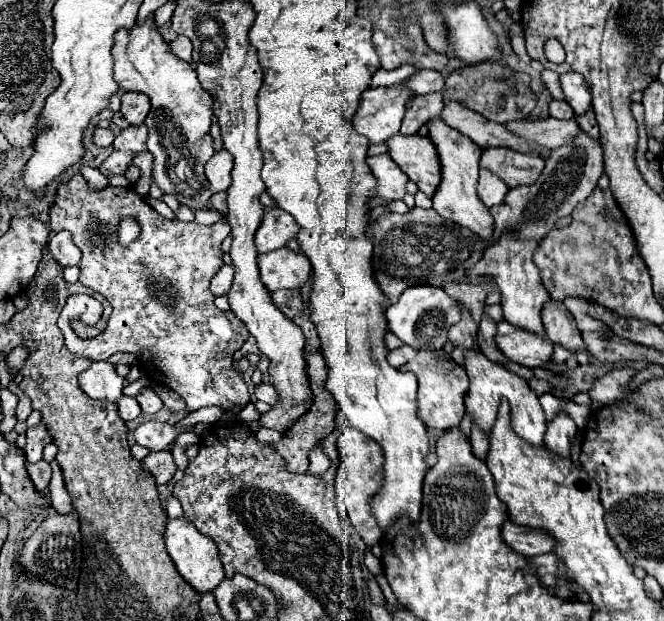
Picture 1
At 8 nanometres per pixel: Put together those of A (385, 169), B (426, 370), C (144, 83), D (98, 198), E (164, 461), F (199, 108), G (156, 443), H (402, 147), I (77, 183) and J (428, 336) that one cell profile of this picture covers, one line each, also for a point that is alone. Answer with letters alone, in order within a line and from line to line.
A
B
C F
D I
E
G
H
J

